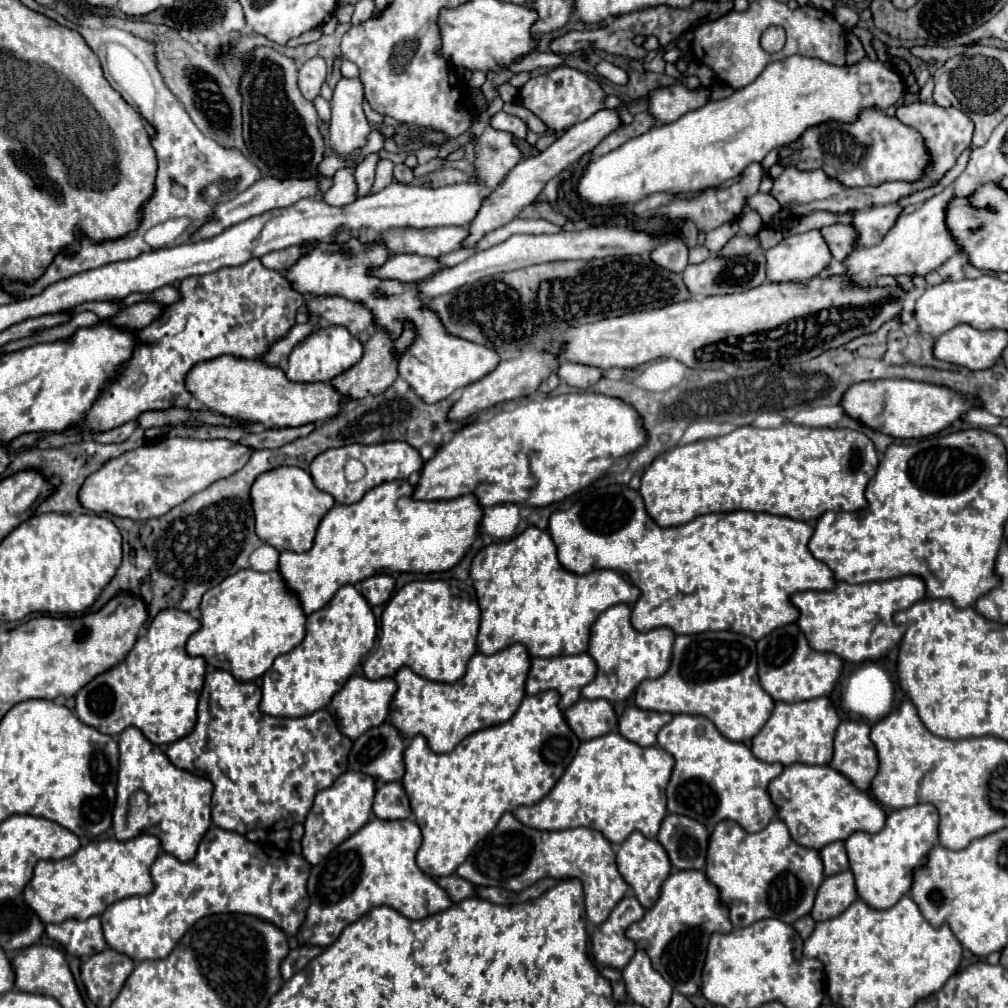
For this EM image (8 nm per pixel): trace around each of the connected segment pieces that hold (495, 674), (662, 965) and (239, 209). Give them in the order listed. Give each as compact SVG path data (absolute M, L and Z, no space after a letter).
M517 643L501 649L493 655L475 653L467 665L465 677L457 683L437 683L419 677L409 667L403 667L395 675L397 693L391 703L391 723L403 737L425 735L435 753L447 753L455 749L469 733L481 731L489 725L509 721L517 711L517 705L525 697L525 681L531 665L531 655L525 645Z
M673 871L661 887L659 901L653 905L653 909L649 909L645 913L645 917L641 921L633 923L627 929L627 937L633 939L637 943L637 947L643 949L651 957L653 967L665 977L665 981L675 991L679 991L683 995L693 995L699 989L701 973L703 973L703 965L705 965L705 939L709 941L709 937L713 933L729 933L731 929L733 929L733 925L729 921L729 909L721 901L719 889L707 879L705 871Z
M265 177L265 179L259 179L255 185L251 185L247 191L243 193L237 193L233 197L229 197L227 201L221 201L215 205L215 219L211 219L209 223L205 223L195 235L193 235L193 241L199 241L199 239L209 239L209 237L215 237L217 233L221 233L223 229L227 229L229 225L235 225L235 223L241 223L249 217L255 217L255 215L261 215L269 209L279 209L279 207L289 207L293 203L297 203L299 199L303 197L315 197L317 193L317 181L315 179L285 179L285 181L279 181L279 179L273 179L273 177Z

